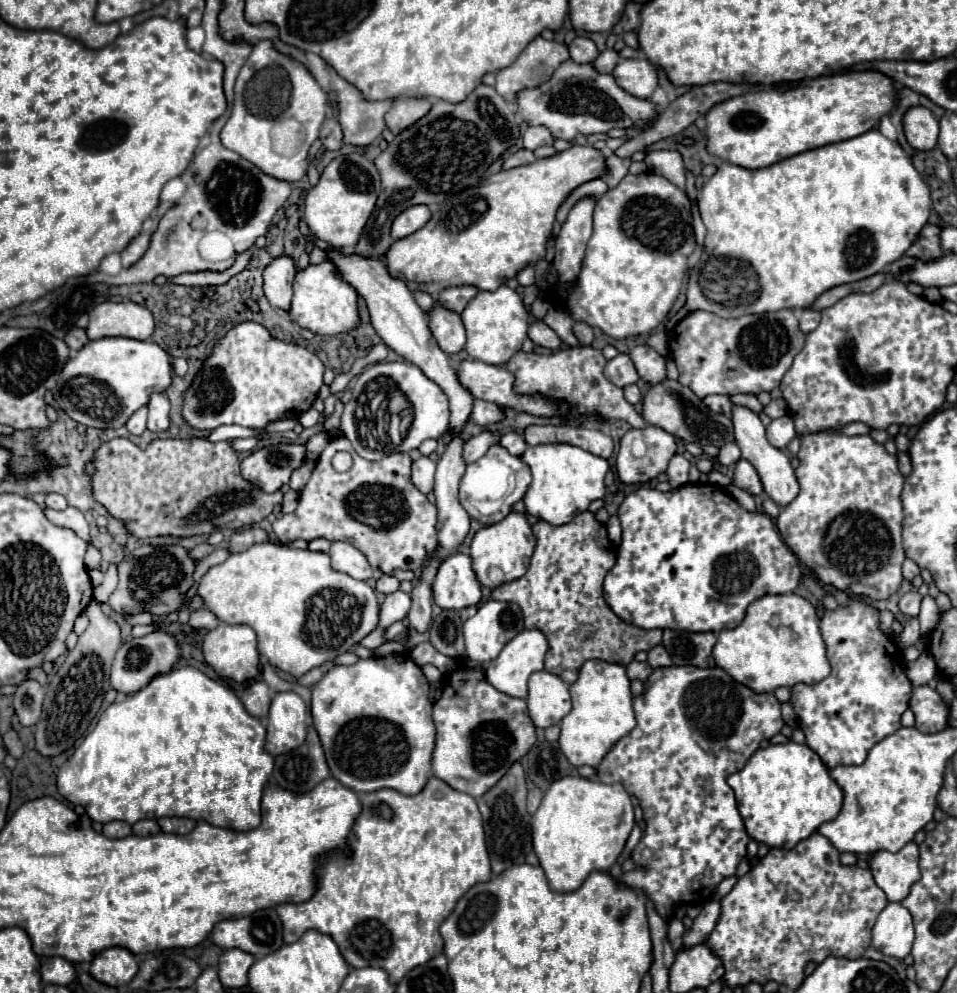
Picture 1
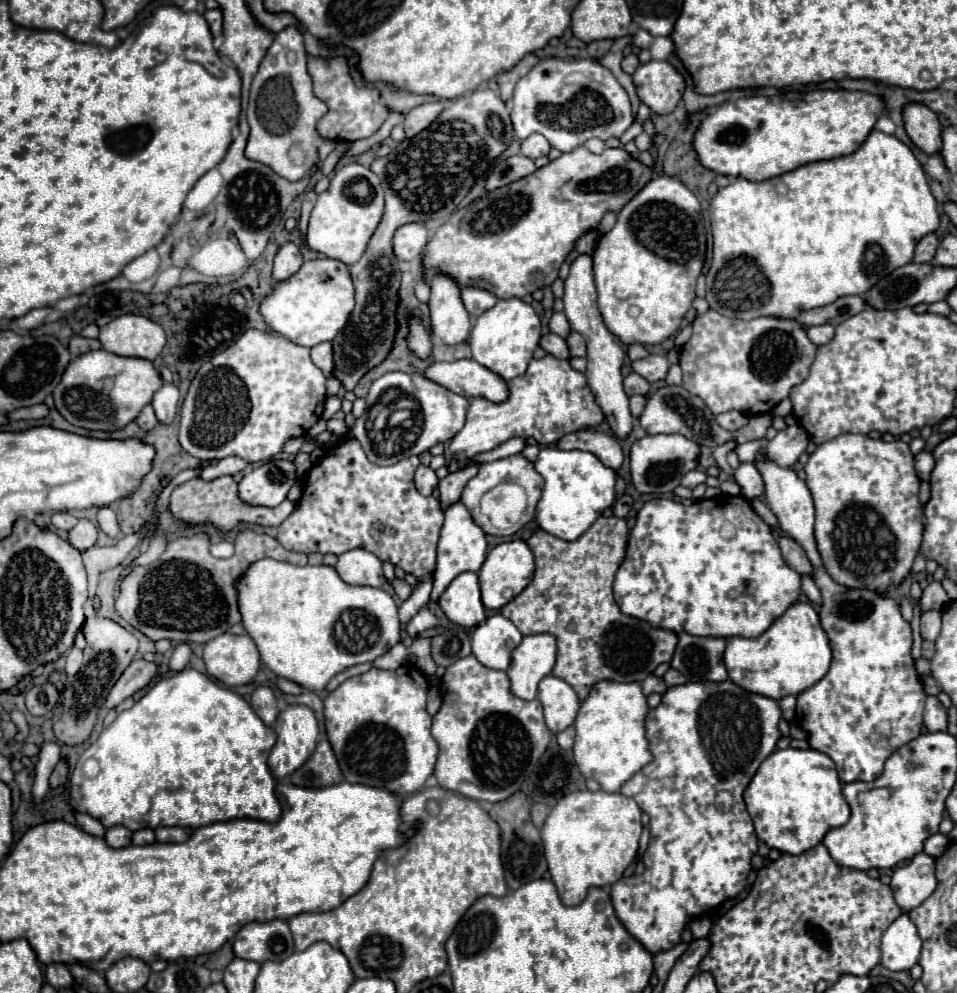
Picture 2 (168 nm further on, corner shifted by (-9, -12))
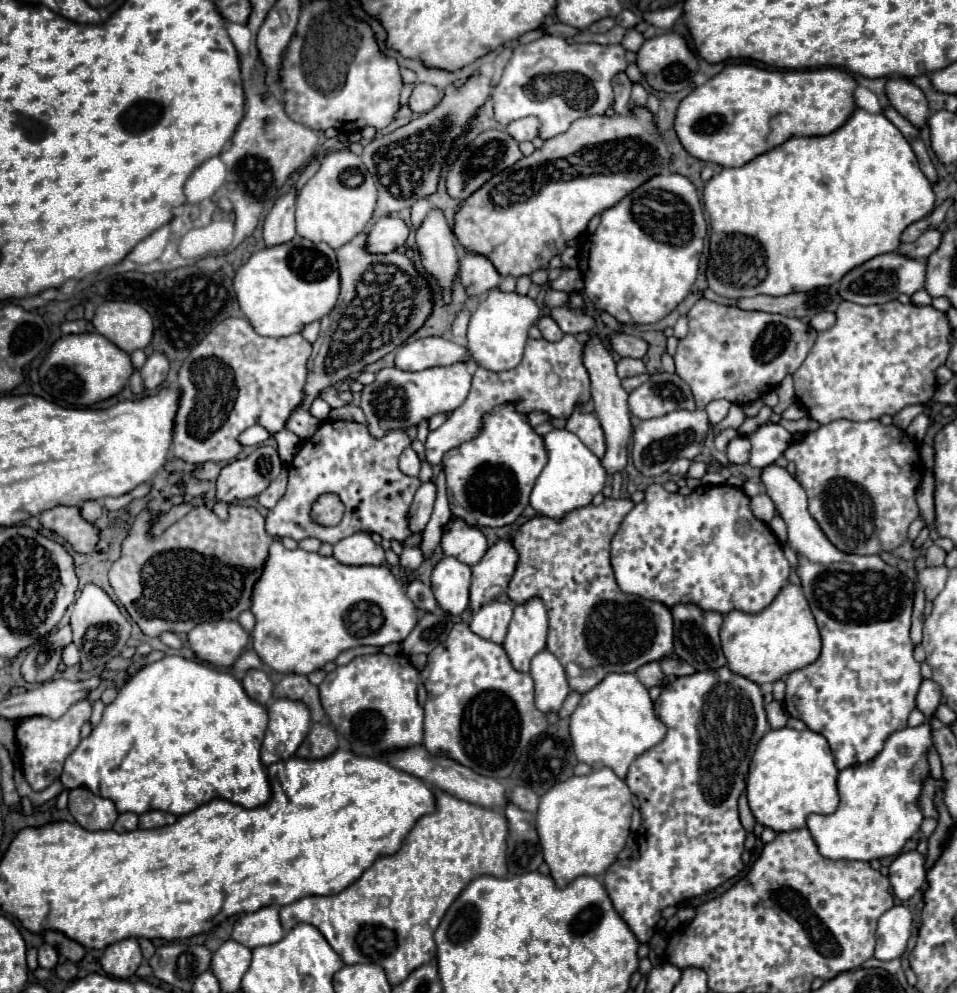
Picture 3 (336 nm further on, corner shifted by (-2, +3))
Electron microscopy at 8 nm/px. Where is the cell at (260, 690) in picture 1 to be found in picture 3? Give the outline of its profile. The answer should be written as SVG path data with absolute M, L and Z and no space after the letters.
M247 670L243 676L243 688L245 692L259 704L267 704L271 700L271 690L273 684L269 676L263 670Z

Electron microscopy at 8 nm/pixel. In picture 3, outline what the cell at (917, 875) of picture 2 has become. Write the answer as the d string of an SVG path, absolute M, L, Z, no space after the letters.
M905 852L889 866L893 894L907 902L925 882L925 858L919 852Z

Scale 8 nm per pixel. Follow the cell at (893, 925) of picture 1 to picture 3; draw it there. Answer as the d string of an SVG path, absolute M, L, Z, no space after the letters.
M897 904L891 910L887 910L879 918L879 926L877 926L875 958L883 962L899 958L907 948L911 926L913 926L913 916L907 906Z

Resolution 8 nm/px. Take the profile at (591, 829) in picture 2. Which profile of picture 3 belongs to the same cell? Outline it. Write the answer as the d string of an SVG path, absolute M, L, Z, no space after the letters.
M603 768L603 770L591 772L587 776L571 776L569 780L559 782L553 788L549 788L539 800L537 832L539 832L539 842L543 848L545 862L551 870L555 884L559 888L565 888L577 876L603 874L625 846L625 840L629 836L631 812L633 812L631 790L625 784L625 780L621 780L611 768Z

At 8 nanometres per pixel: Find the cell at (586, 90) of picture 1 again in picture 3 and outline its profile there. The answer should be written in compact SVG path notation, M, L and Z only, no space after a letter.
M543 36L539 40L533 40L529 44L517 46L513 50L513 56L509 64L505 66L505 72L501 76L501 82L493 88L491 102L495 110L495 120L503 126L507 126L513 120L519 120L523 116L535 116L539 118L539 138L547 140L557 136L559 132L565 132L569 124L577 118L591 116L591 114L605 114L607 108L613 102L613 88L611 78L627 68L625 62L625 48L621 44L613 46L601 46L601 44L567 44L559 36Z

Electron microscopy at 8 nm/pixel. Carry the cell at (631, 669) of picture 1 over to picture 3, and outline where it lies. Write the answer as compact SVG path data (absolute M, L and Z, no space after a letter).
M659 662L643 664L635 674L637 674L637 678L639 678L647 688L653 688L653 686L661 686L661 684L663 684L663 672L661 672L661 668L659 668Z

